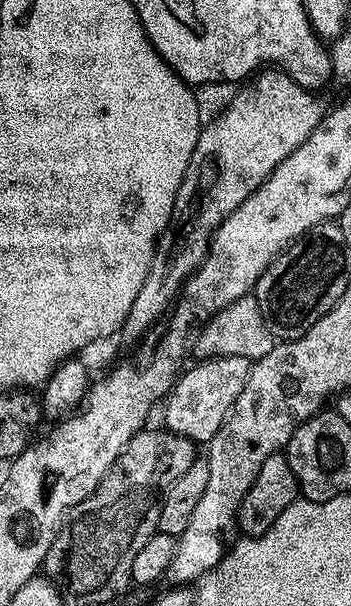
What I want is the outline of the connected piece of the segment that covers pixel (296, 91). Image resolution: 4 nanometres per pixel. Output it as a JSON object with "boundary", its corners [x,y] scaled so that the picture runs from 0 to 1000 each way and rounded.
{"boundary":[[[792,114],[749,116],[735,127],[726,137],[704,135],[681,142],[655,172],[601,203],[595,198],[564,221],[558,246],[501,318],[484,370],[450,394],[422,457],[410,457],[410,470],[399,470],[399,483],[387,483],[387,497],[376,497],[376,510],[342,548],[345,558],[359,558],[370,566],[387,564],[462,518],[464,525],[499,505],[541,454],[595,421],[598,393],[618,375],[781,284],[786,272],[855,246],[855,239],[866,239],[866,233],[877,233],[886,219],[917,203],[923,178],[897,152],[858,144],[840,130]]]}

